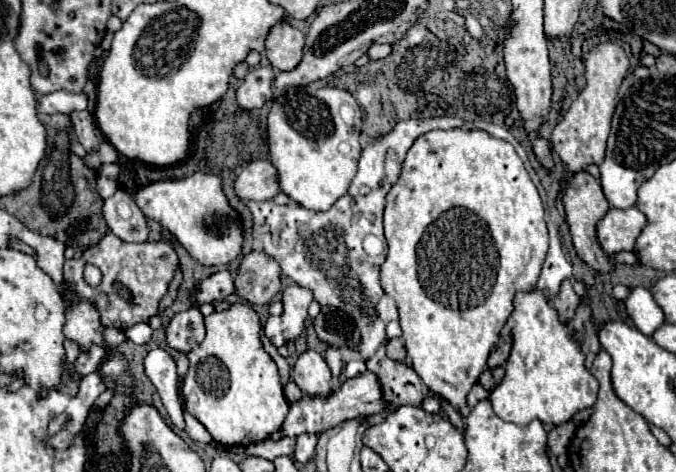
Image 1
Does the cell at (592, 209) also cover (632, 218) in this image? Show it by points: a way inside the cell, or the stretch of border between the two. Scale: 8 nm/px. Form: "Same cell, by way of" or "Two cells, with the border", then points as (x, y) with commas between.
Two cells, with the border (609, 256), (599, 245), (597, 223), (606, 216), (611, 207)

